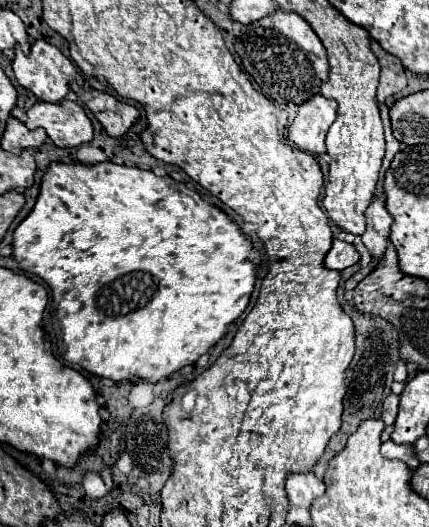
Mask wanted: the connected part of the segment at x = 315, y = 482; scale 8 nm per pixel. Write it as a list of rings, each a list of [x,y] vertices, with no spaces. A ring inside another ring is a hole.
[[[291,472],[285,478],[285,492],[291,506],[309,508],[313,498],[325,494],[325,486],[313,472]]]

